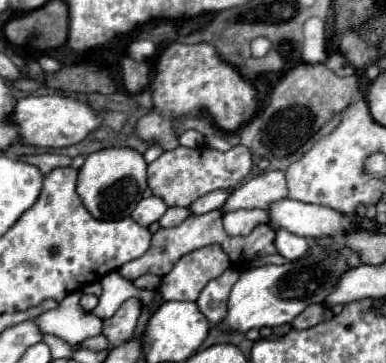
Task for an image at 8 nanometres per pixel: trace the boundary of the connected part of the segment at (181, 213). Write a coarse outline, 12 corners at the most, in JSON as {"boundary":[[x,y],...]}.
{"boundary":[[171,206],[159,222],[163,228],[177,226],[191,216],[189,206]]}

